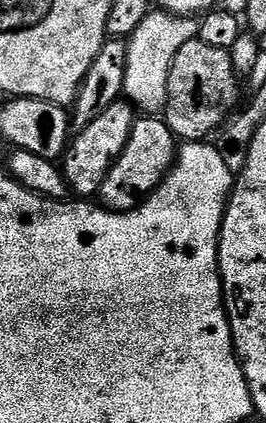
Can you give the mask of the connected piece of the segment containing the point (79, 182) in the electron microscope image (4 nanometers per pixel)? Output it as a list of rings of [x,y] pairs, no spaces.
[[[115,102],[105,105],[102,111],[89,124],[78,130],[75,136],[73,133],[68,147],[61,157],[60,169],[67,189],[78,195],[75,197],[94,198],[99,195],[101,182],[126,145],[130,137],[130,127],[133,126],[135,119],[135,109],[129,103]]]

